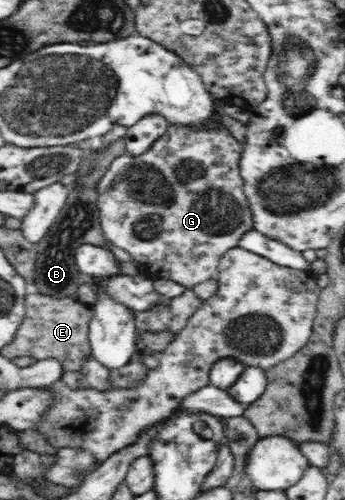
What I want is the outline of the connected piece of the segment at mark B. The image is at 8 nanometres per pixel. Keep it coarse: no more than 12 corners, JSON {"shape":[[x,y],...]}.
{"shape":[[125,137],[85,153],[55,223],[35,243],[37,291],[75,298],[75,253],[106,248],[97,183]]}

